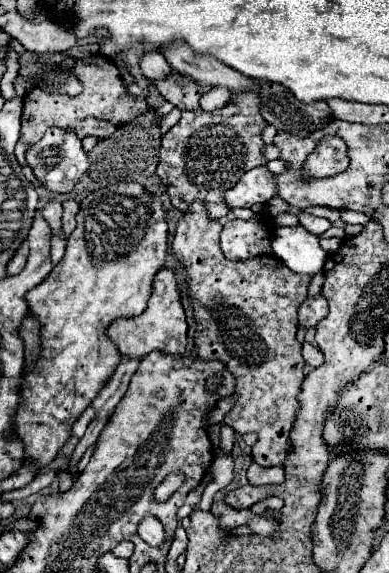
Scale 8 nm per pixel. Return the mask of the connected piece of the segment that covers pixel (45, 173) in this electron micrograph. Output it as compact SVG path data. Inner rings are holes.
M51 129L47 131L47 135L31 145L25 153L25 161L27 165L33 169L35 179L49 191L53 193L71 193L75 183L79 181L79 177L87 171L89 163L87 163L87 153L81 147L81 141L75 133L67 133L63 129Z

